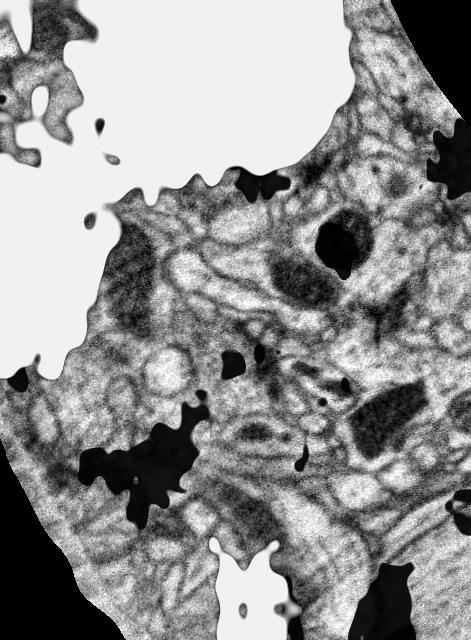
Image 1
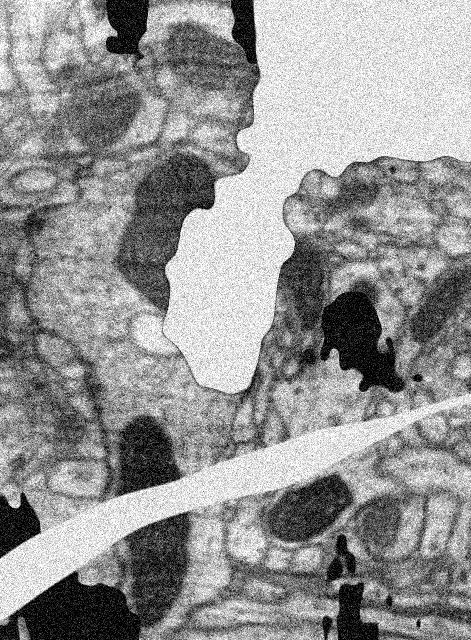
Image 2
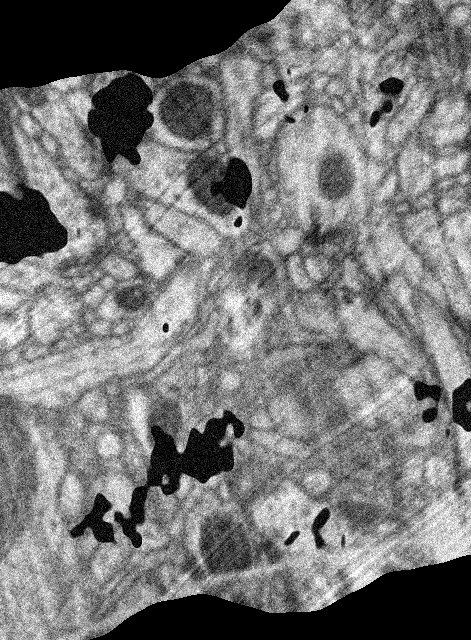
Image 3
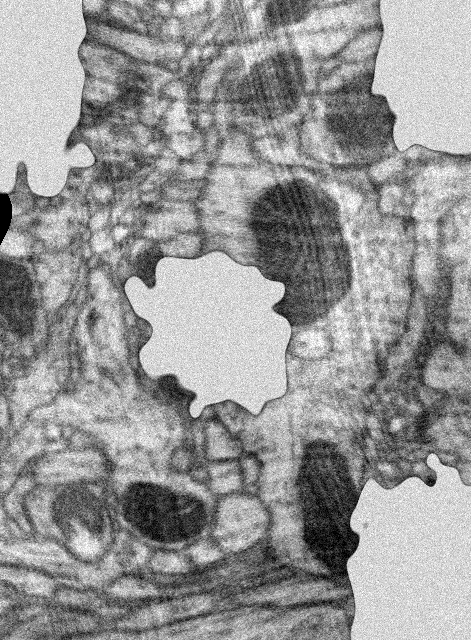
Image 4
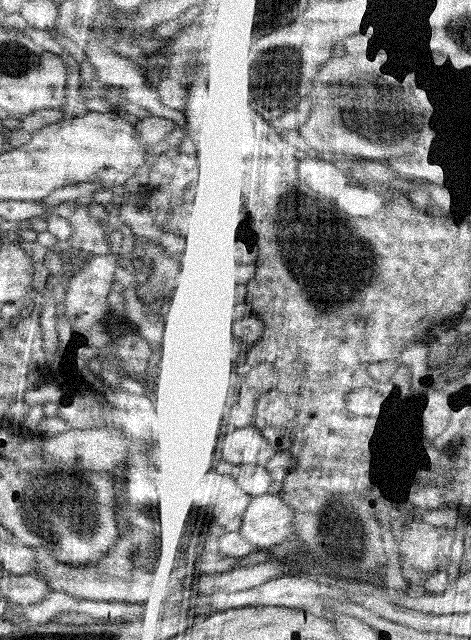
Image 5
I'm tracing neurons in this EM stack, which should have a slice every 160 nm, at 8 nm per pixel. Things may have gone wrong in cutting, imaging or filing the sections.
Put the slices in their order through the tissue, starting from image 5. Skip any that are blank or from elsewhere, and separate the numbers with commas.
5, 4, 2, 1, 3

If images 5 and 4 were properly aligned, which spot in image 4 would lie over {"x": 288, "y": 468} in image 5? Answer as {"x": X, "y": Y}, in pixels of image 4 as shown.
{"x": 270, "y": 461}

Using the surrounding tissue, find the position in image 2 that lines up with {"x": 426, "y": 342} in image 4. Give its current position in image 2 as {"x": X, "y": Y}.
{"x": 20, "y": 309}

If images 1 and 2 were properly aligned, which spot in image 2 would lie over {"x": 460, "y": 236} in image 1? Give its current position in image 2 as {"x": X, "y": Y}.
{"x": 454, "y": 356}

